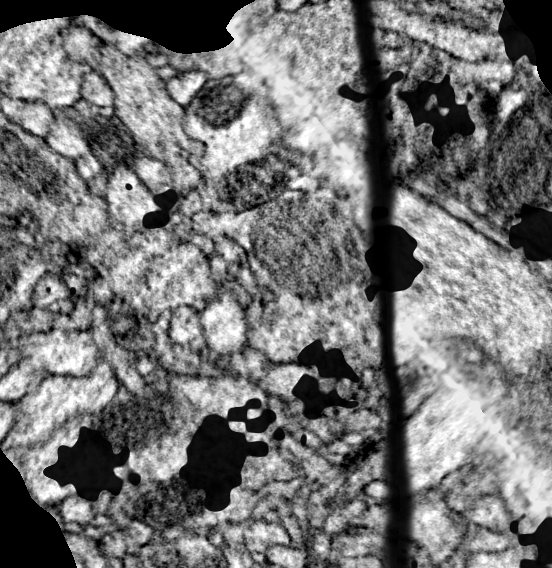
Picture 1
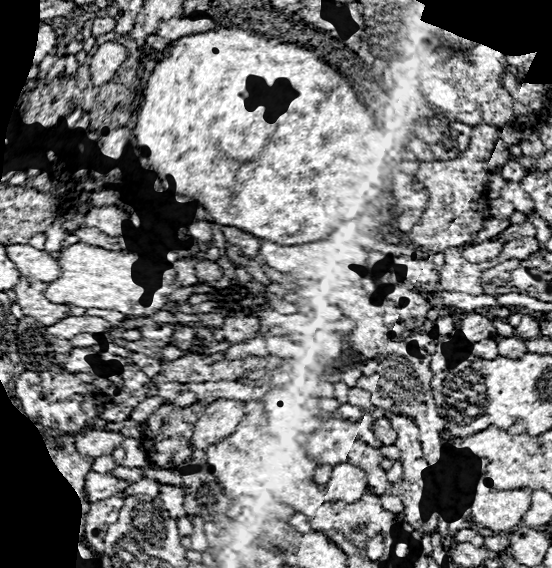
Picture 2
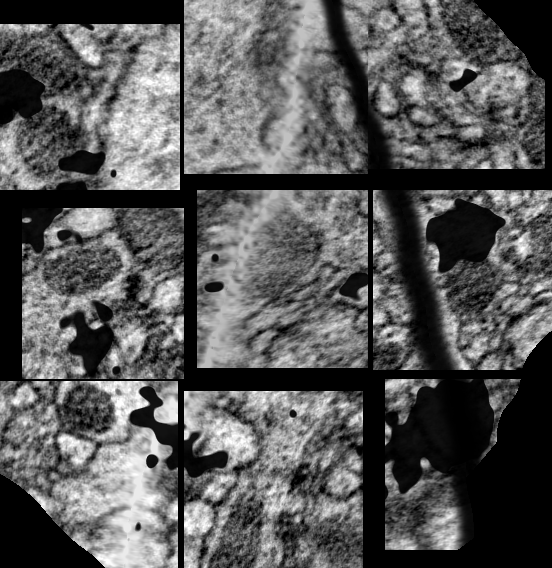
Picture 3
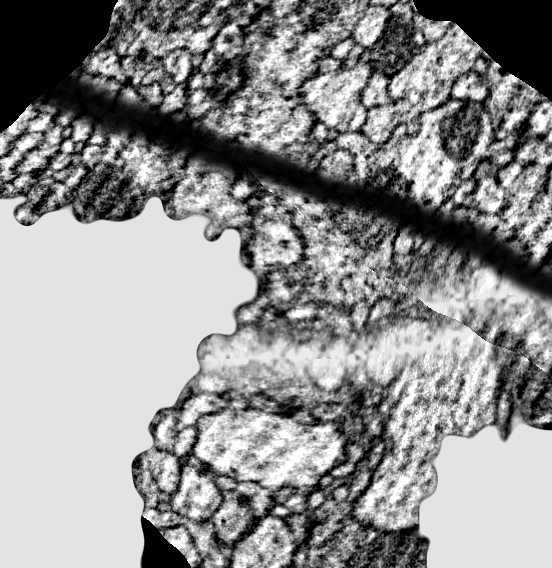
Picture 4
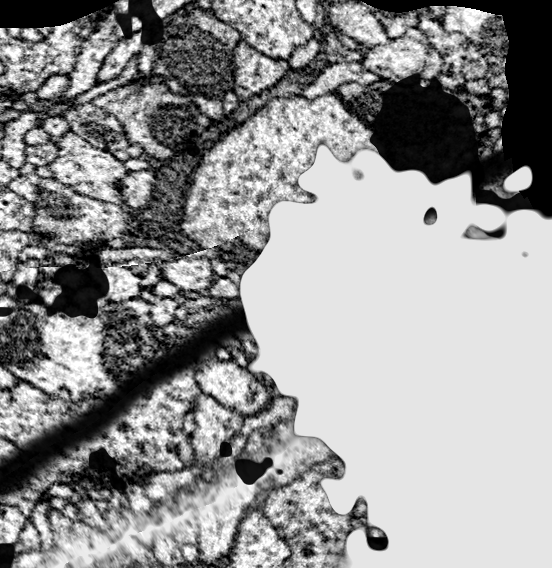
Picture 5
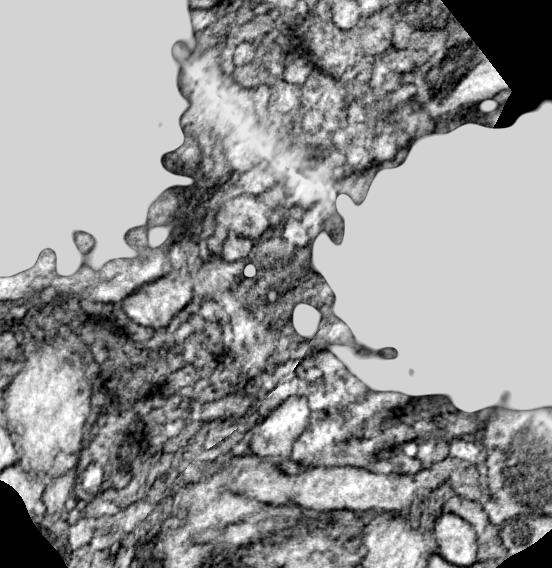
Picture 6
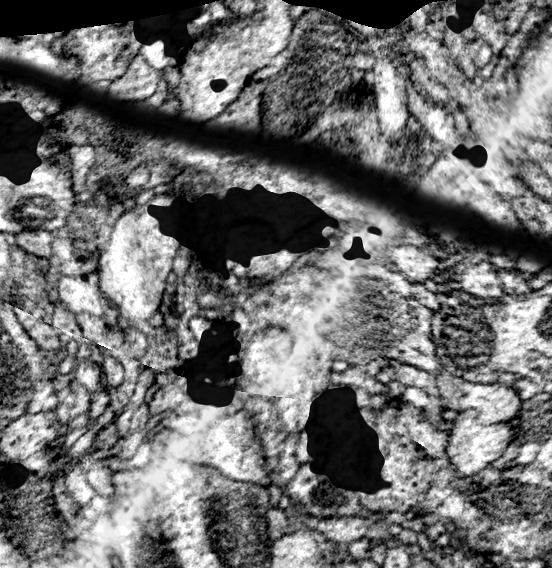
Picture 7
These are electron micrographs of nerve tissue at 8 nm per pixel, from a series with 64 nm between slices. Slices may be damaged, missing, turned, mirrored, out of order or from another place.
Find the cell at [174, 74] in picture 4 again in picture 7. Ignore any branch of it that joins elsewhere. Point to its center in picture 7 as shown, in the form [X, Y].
[398, 561]

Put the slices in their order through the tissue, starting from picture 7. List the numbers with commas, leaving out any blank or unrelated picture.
7, 3, 1, 4, 5, 6, 2

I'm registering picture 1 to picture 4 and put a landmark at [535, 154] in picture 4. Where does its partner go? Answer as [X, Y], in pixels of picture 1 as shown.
[258, 26]

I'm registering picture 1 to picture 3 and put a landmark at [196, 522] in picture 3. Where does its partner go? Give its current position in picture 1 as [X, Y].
[61, 136]

